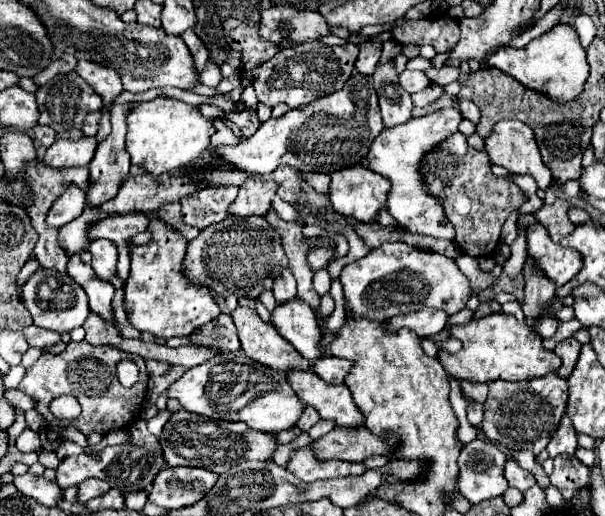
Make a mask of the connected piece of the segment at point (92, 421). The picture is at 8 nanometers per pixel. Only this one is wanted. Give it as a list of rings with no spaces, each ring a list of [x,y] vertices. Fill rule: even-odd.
[[[70,341],[60,355],[42,355],[32,367],[28,367],[18,389],[38,401],[36,409],[46,417],[48,423],[74,425],[84,435],[90,435],[94,431],[106,435],[114,429],[128,427],[130,421],[134,421],[134,415],[130,415],[130,409],[132,409],[132,413],[140,409],[140,405],[146,397],[146,383],[148,383],[148,373],[146,373],[144,359],[130,355],[126,351],[120,351],[112,345],[98,345],[96,347],[96,345],[90,345],[88,341],[80,341],[80,343]],[[122,359],[134,361],[140,369],[138,383],[132,385],[130,389],[122,387],[116,377],[116,365]],[[60,395],[74,395],[78,399],[78,403],[82,407],[82,415],[78,419],[64,421],[64,419],[56,419],[50,413],[50,401]]]

